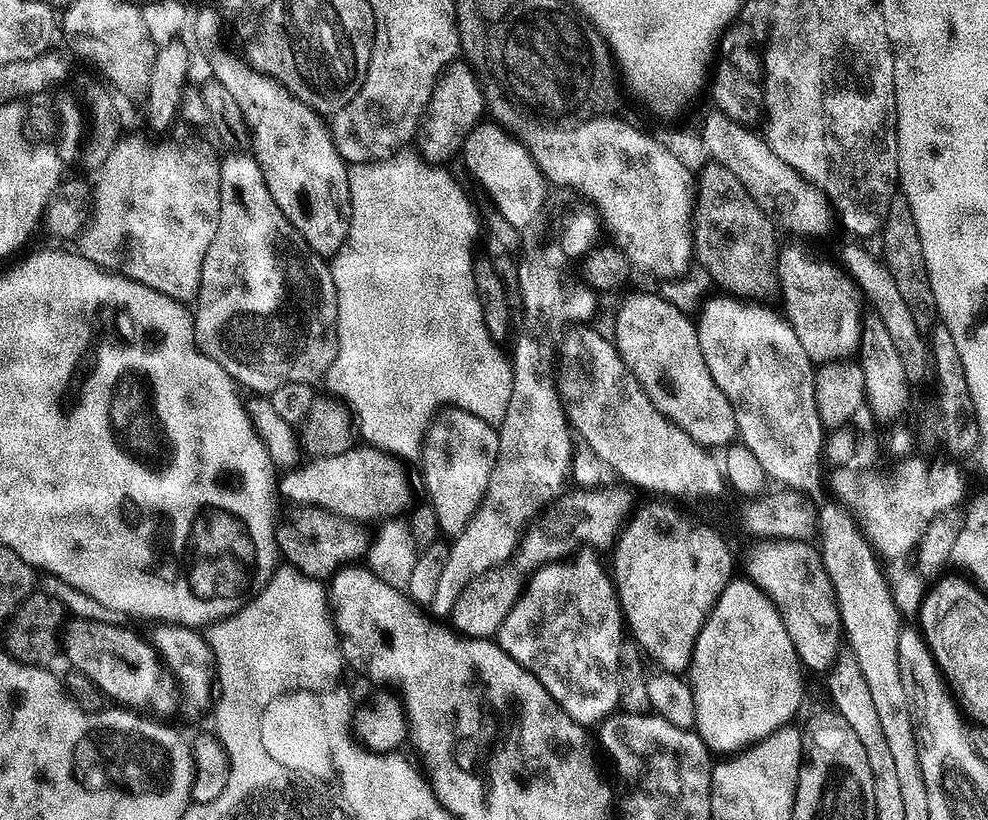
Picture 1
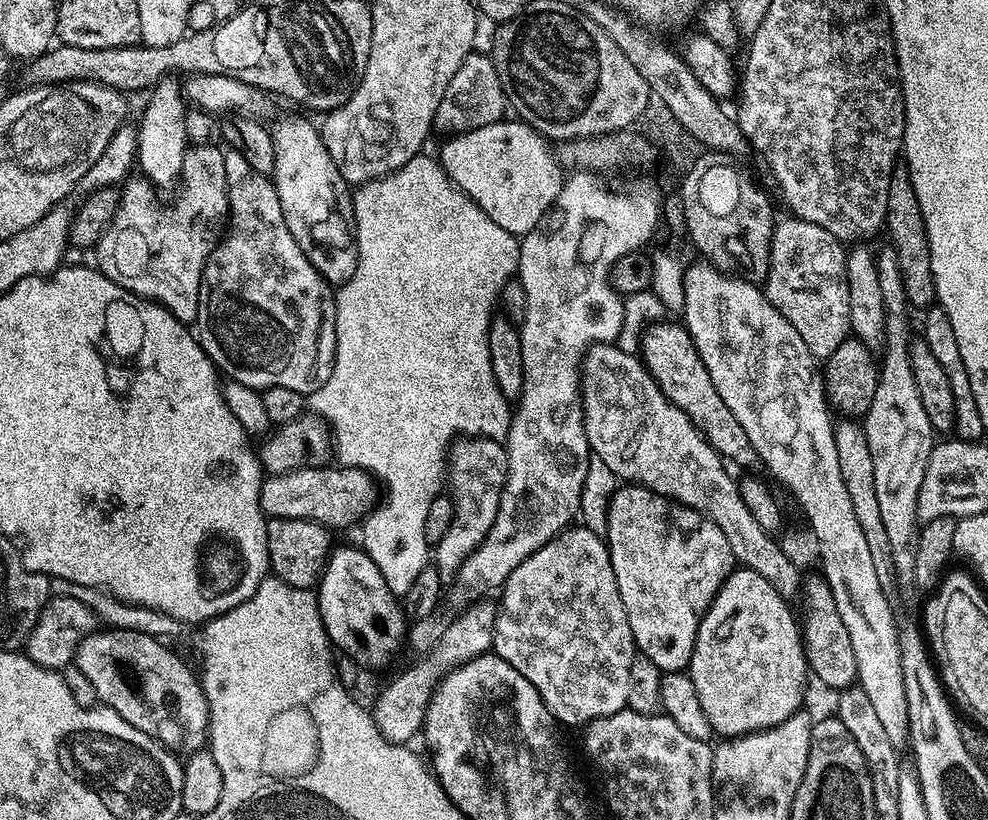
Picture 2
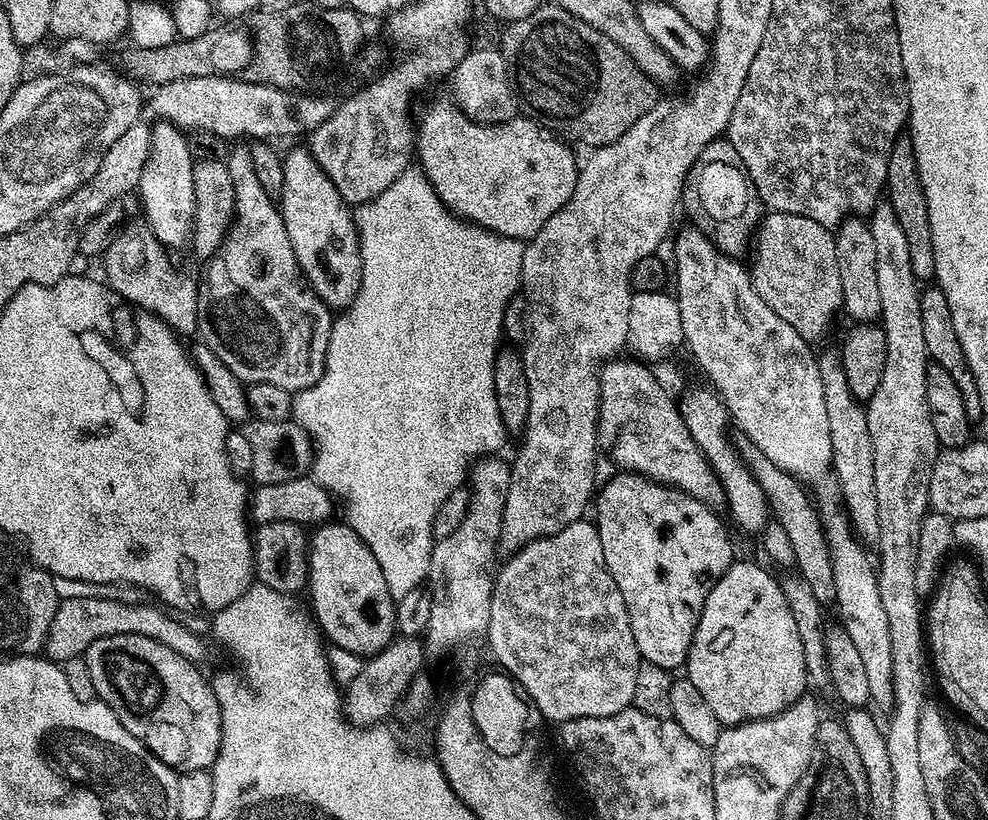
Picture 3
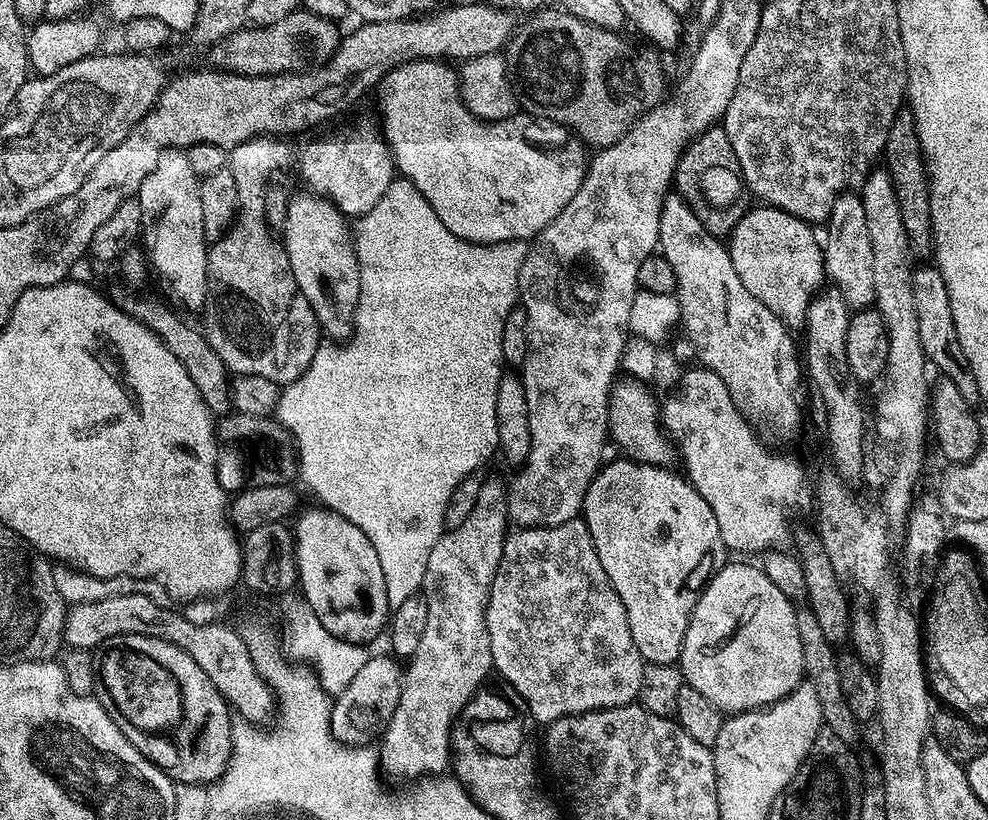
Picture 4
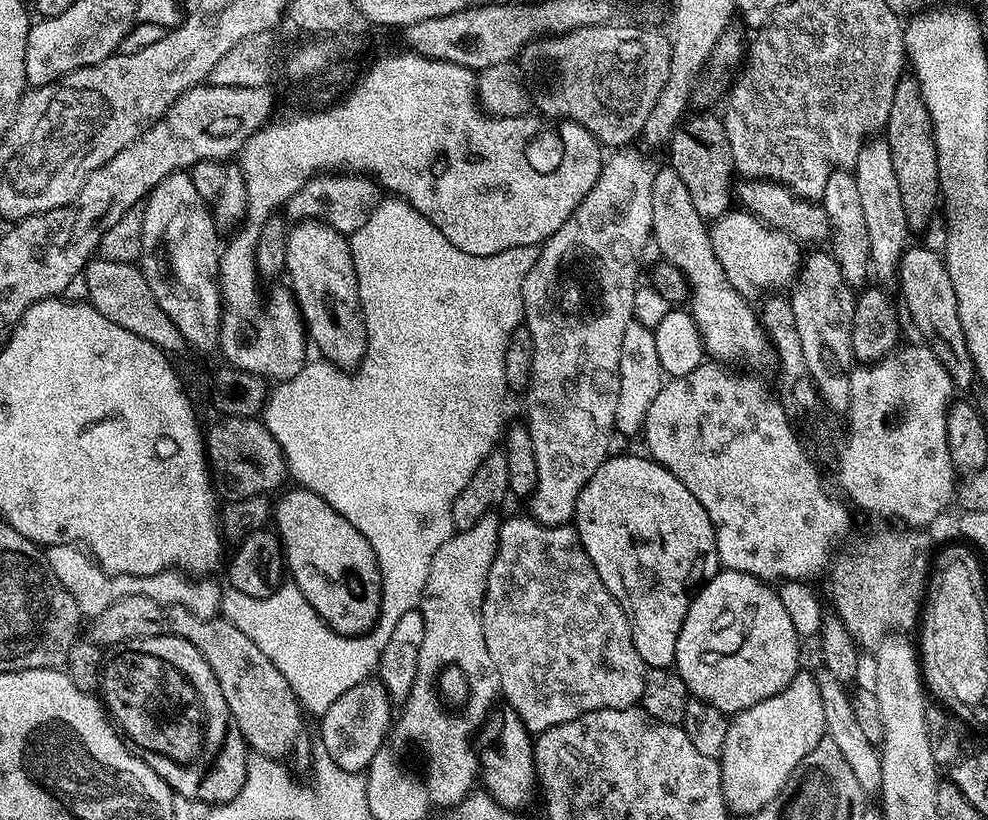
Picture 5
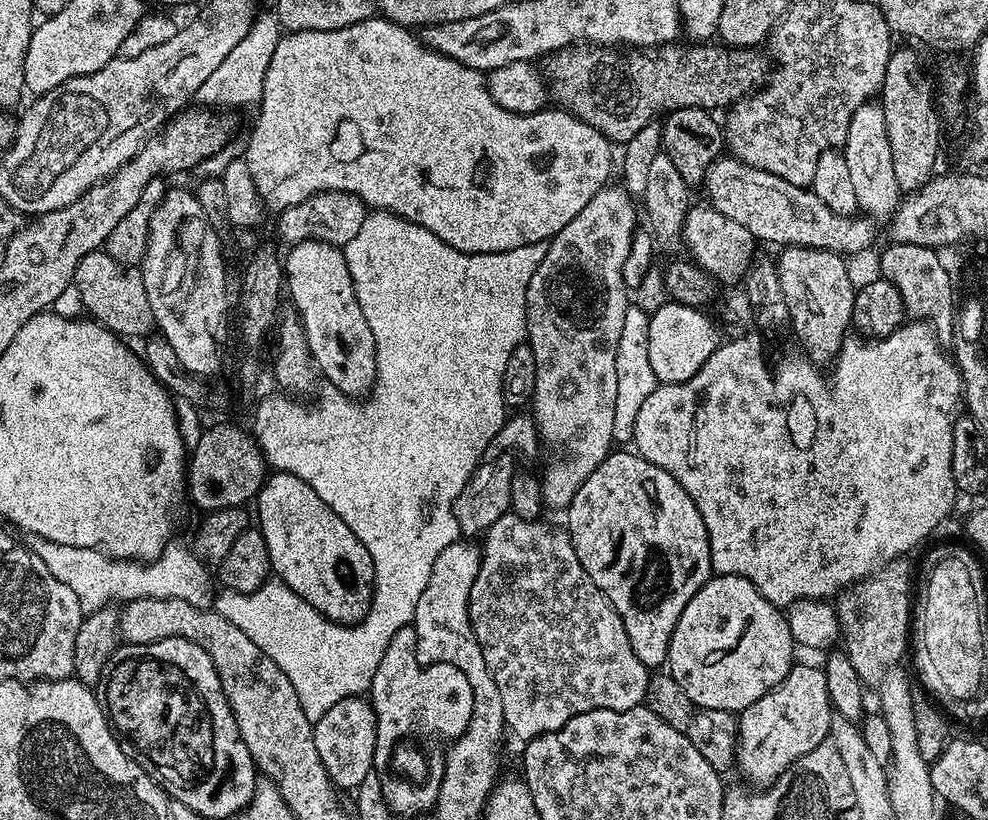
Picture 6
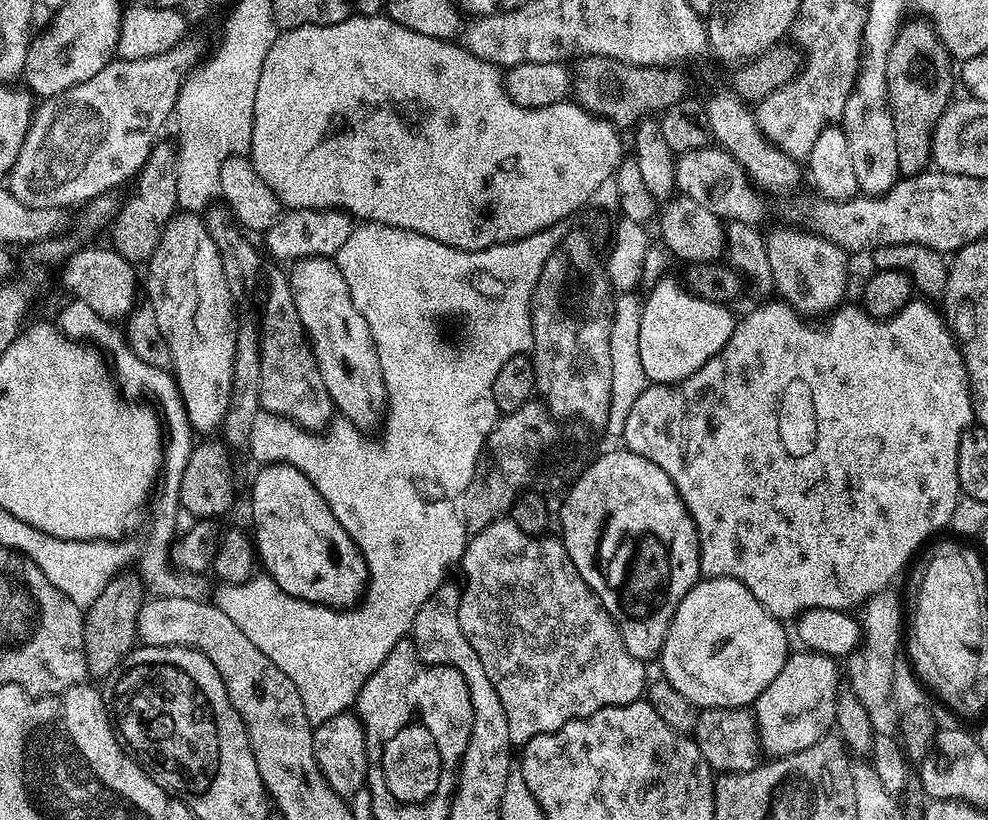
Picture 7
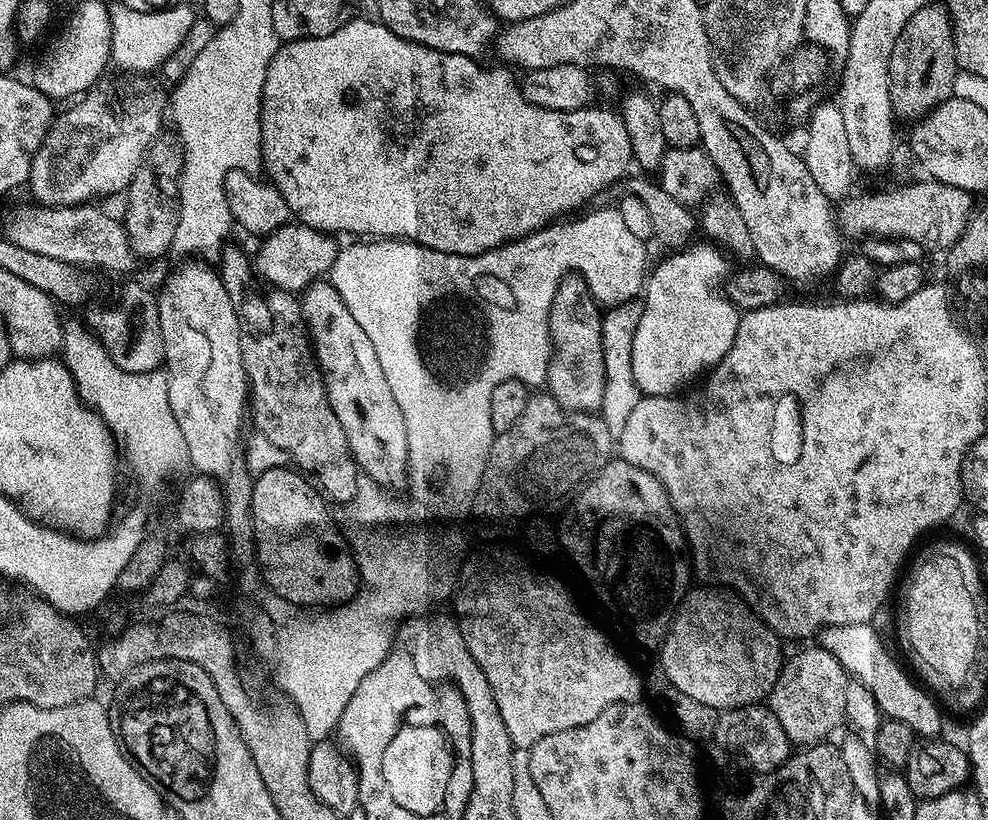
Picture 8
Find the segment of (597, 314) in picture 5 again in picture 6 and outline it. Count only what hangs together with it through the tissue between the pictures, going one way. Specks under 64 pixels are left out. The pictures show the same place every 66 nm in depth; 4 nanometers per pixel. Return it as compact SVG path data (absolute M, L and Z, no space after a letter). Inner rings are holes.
M606 186L598 194L594 194L594 198L590 198L590 202L586 202L586 206L582 206L582 211L579 214L574 214L574 218L570 218L570 222L566 222L566 226L562 226L560 233L547 241L546 258L542 258L542 262L538 266L534 278L530 278L530 286L526 290L526 318L528 319L526 343L532 348L534 366L538 366L538 378L534 381L530 415L536 421L536 430L543 447L545 444L549 454L552 455L552 461L545 466L540 481L543 503L549 509L550 507L560 508L560 510L567 509L574 494L578 494L582 482L586 482L586 478L590 478L590 474L594 474L596 467L610 455L614 448L612 435L614 434L614 401L618 398L618 370L616 369L618 337L622 335L622 322L626 319L626 310L630 307L630 300L628 300L630 290L624 281L624 267L632 249L632 240L638 231L638 225L636 225L638 204L633 197L624 191L623 187L612 187Z

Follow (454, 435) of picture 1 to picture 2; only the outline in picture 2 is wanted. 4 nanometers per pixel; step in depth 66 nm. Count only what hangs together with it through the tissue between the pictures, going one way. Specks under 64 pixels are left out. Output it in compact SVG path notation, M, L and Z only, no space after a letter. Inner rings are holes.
M470 436L452 441L446 461L446 484L450 489L452 505L454 506L454 522L450 522L450 530L442 537L442 542L434 545L434 567L441 577L455 577L456 571L466 562L466 558L490 534L490 526L498 518L498 506L502 498L504 483L508 477L508 450L501 441L489 440L487 436Z

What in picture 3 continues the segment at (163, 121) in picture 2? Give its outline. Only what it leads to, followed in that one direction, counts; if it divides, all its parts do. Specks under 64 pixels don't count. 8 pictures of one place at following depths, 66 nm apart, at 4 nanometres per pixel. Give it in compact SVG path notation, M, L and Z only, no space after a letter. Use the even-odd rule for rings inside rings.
M171 122L153 123L151 129L146 166L140 175L138 204L147 228L160 244L168 250L187 249L196 222L196 179L190 140Z

